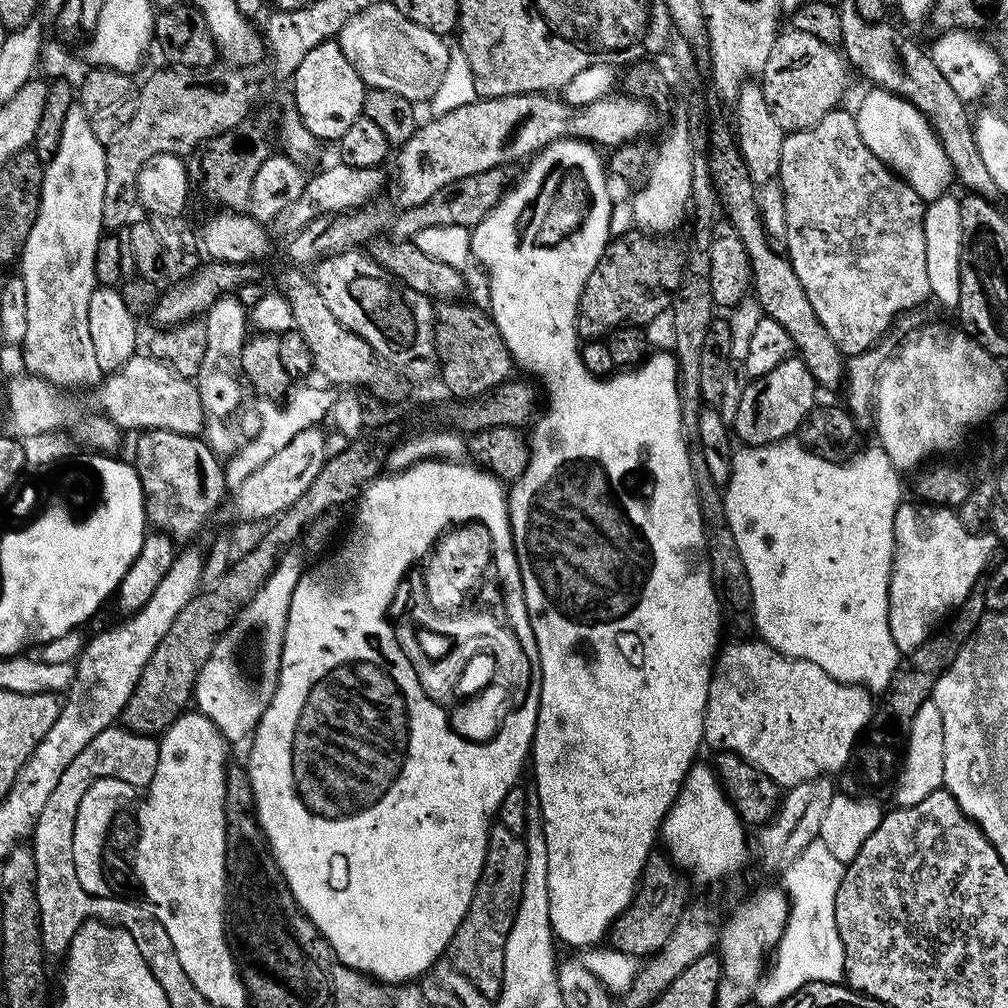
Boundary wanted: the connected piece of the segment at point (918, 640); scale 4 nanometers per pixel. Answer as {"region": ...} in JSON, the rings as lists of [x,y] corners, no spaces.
{"region":[[[902,502],[894,518],[896,553],[892,555],[888,587],[890,638],[894,638],[894,646],[902,654],[918,650],[938,625],[955,613],[975,580],[985,575],[993,550],[1000,546],[991,530],[981,534],[966,530],[951,507],[911,503]]]}

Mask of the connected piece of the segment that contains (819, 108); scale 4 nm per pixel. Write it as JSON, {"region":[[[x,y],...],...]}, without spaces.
{"region":[[[795,30],[781,31],[762,73],[766,102],[778,126],[782,126],[785,133],[801,132],[804,128],[813,128],[827,112],[837,111],[839,104],[836,103],[843,98],[848,84],[847,71],[843,55],[826,46],[826,42],[818,42],[818,38]]]}

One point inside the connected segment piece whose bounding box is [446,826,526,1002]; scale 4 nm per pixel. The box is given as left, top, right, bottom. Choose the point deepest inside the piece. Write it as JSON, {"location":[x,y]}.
{"location":[478,948]}

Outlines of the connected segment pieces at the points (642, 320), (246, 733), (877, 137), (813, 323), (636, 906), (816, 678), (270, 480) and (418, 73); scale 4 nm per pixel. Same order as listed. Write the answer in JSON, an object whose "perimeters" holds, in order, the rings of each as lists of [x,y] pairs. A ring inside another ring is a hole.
{"perimeters":[[[[639,230],[628,232],[625,236],[615,237],[602,254],[601,260],[587,269],[588,277],[584,280],[584,289],[582,289],[581,292],[578,292],[578,315],[576,317],[576,331],[584,340],[594,340],[597,338],[607,337],[609,333],[615,331],[616,328],[621,328],[624,325],[648,326],[648,323],[650,323],[651,320],[656,320],[663,314],[663,312],[665,315],[665,313],[669,311],[676,288],[680,284],[682,260],[680,256],[679,258],[676,257],[666,245],[659,244],[656,240],[659,239],[653,238],[651,235],[645,234]]],[[[285,551],[276,563],[276,569],[266,578],[266,582],[254,594],[254,598],[240,611],[238,624],[244,628],[257,628],[260,631],[260,684],[264,688],[255,688],[240,673],[240,664],[236,661],[236,648],[232,645],[231,635],[221,636],[214,646],[210,658],[206,658],[206,666],[196,679],[194,704],[199,712],[210,722],[214,722],[217,730],[224,735],[225,741],[247,741],[256,731],[256,723],[262,718],[264,706],[269,699],[269,690],[276,687],[276,677],[280,674],[280,651],[284,641],[284,627],[288,617],[290,598],[294,594],[294,586],[298,586],[302,575],[300,560],[295,551]]],[[[878,87],[871,91],[865,94],[860,109],[854,112],[858,134],[862,134],[862,142],[870,146],[870,154],[901,176],[925,202],[945,195],[954,184],[954,169],[932,121],[894,92]]],[[[716,124],[712,128],[711,125],[710,151],[707,158],[716,193],[720,196],[723,215],[738,234],[738,238],[742,238],[742,246],[746,246],[746,254],[752,263],[752,288],[765,317],[780,323],[786,329],[786,334],[790,334],[793,349],[806,362],[806,370],[810,370],[821,389],[836,388],[839,384],[841,387],[846,380],[846,357],[834,342],[834,338],[830,338],[826,326],[818,322],[818,314],[814,314],[814,306],[810,306],[810,298],[806,298],[806,290],[802,290],[802,282],[798,282],[798,274],[794,274],[787,255],[780,253],[779,256],[776,253],[779,251],[768,239],[758,210],[756,187],[750,180],[743,158],[740,157],[740,149],[734,143],[731,127]]],[[[654,850],[650,853],[632,904],[616,919],[610,929],[611,947],[637,958],[647,958],[659,952],[662,946],[666,946],[666,942],[686,915],[686,909],[689,907],[687,883],[689,884],[689,881],[663,851]]],[[[759,638],[737,639],[732,644],[725,643],[719,649],[718,655],[714,661],[712,677],[710,678],[710,690],[706,698],[706,710],[704,711],[704,739],[703,743],[712,747],[712,750],[727,750],[736,752],[746,762],[758,766],[769,778],[781,789],[787,790],[798,786],[807,780],[818,780],[827,777],[828,772],[839,773],[848,761],[852,758],[852,750],[856,747],[857,740],[860,739],[860,733],[867,729],[872,720],[874,711],[874,696],[867,687],[858,684],[845,684],[826,674],[822,666],[814,666],[814,662],[809,660],[799,660],[793,656],[784,656],[780,652],[775,652],[768,644]]],[[[315,426],[294,434],[294,438],[283,446],[272,458],[254,470],[244,482],[231,493],[230,504],[244,522],[268,522],[285,512],[306,490],[310,490],[310,482],[318,478],[324,461],[330,455],[328,440],[324,437],[323,427]]],[[[382,2],[346,22],[338,43],[368,88],[394,90],[394,94],[402,94],[402,98],[413,102],[428,102],[446,74],[448,46],[445,37],[414,26],[414,22],[402,18],[390,2]]]]}

